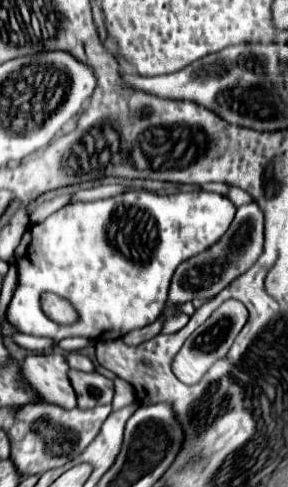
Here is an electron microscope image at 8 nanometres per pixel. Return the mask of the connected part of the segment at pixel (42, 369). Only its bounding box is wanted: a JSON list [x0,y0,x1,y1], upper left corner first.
[21,353,75,409]

